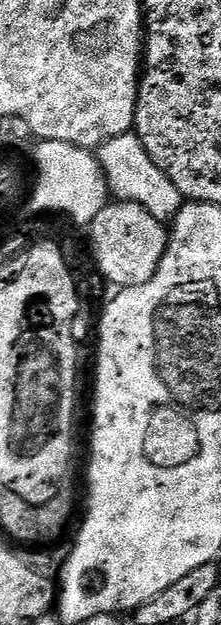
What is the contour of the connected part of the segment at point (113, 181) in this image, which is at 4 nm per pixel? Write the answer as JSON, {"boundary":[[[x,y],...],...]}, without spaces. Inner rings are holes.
{"boundary":[[[135,131],[122,134],[113,140],[107,140],[98,149],[100,169],[104,171],[104,177],[108,180],[109,193],[114,194],[115,199],[120,202],[131,202],[142,206],[154,218],[165,222],[171,221],[172,217],[180,210],[182,197],[178,186],[154,166],[150,154],[142,146],[142,142],[136,137]]]}

